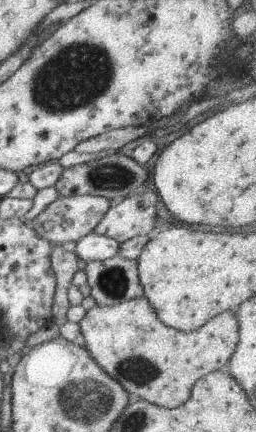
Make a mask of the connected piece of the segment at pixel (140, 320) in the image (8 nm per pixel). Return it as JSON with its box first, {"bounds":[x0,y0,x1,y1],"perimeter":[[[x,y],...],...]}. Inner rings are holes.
{"bounds":[78,296,238,408],"perimeter":[[[142,296],[131,300],[122,300],[114,306],[93,306],[86,310],[78,325],[83,338],[82,348],[110,378],[118,380],[128,394],[136,394],[142,400],[156,404],[156,406],[164,406],[164,408],[176,408],[182,402],[186,402],[190,396],[192,384],[198,378],[206,376],[214,370],[220,370],[228,362],[228,358],[238,342],[238,324],[236,324],[234,312],[222,312],[194,332],[178,332],[178,330],[164,326],[156,318],[156,314],[150,308],[146,298]]]}

